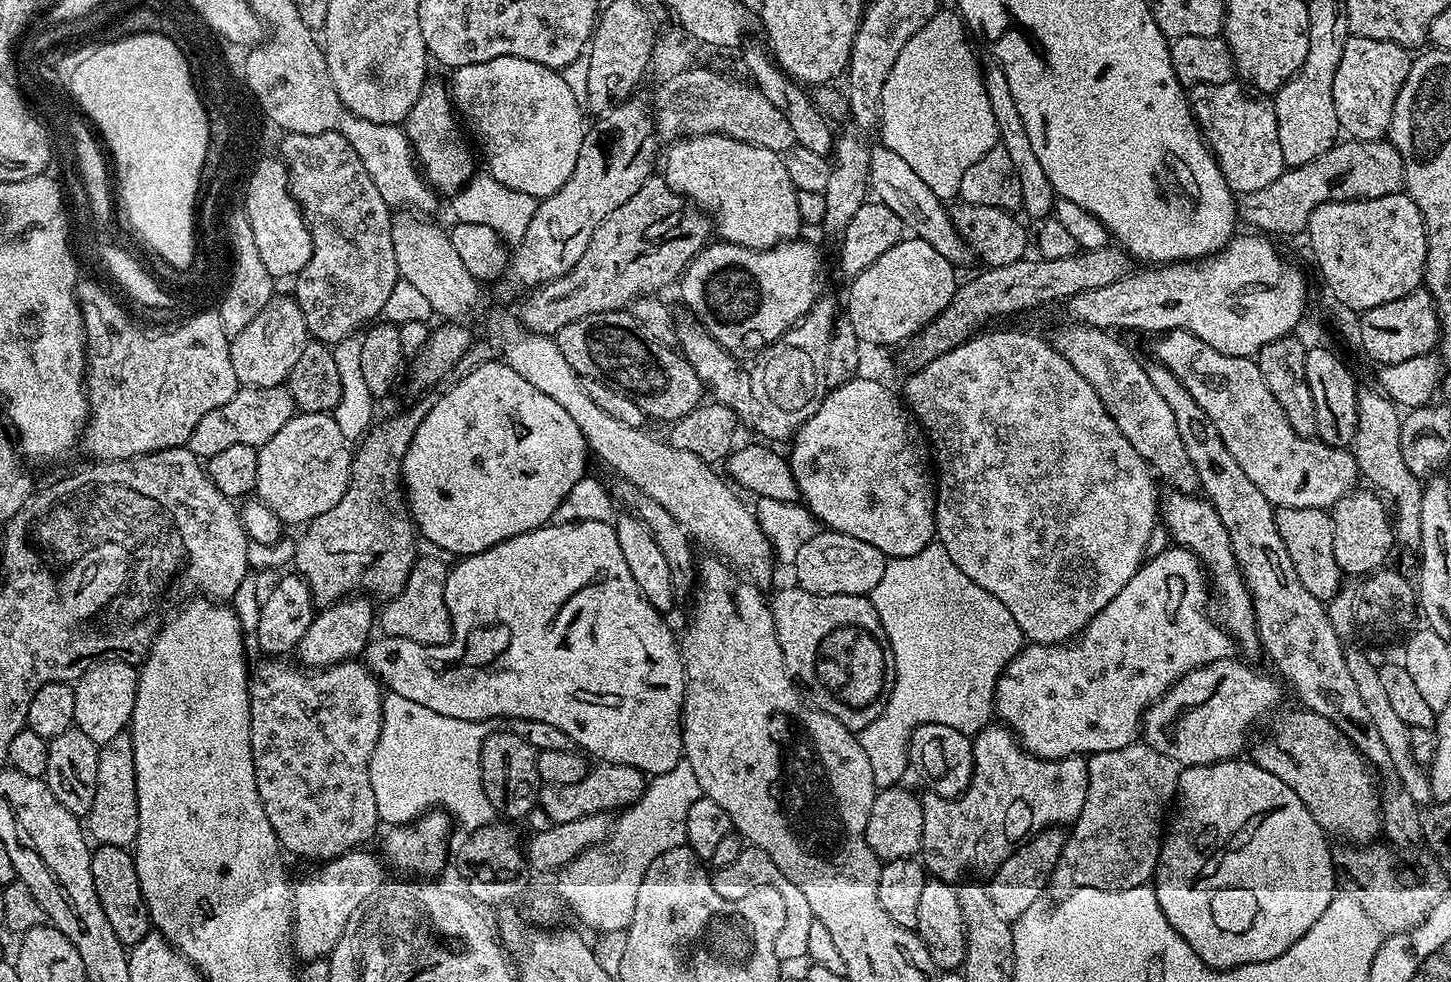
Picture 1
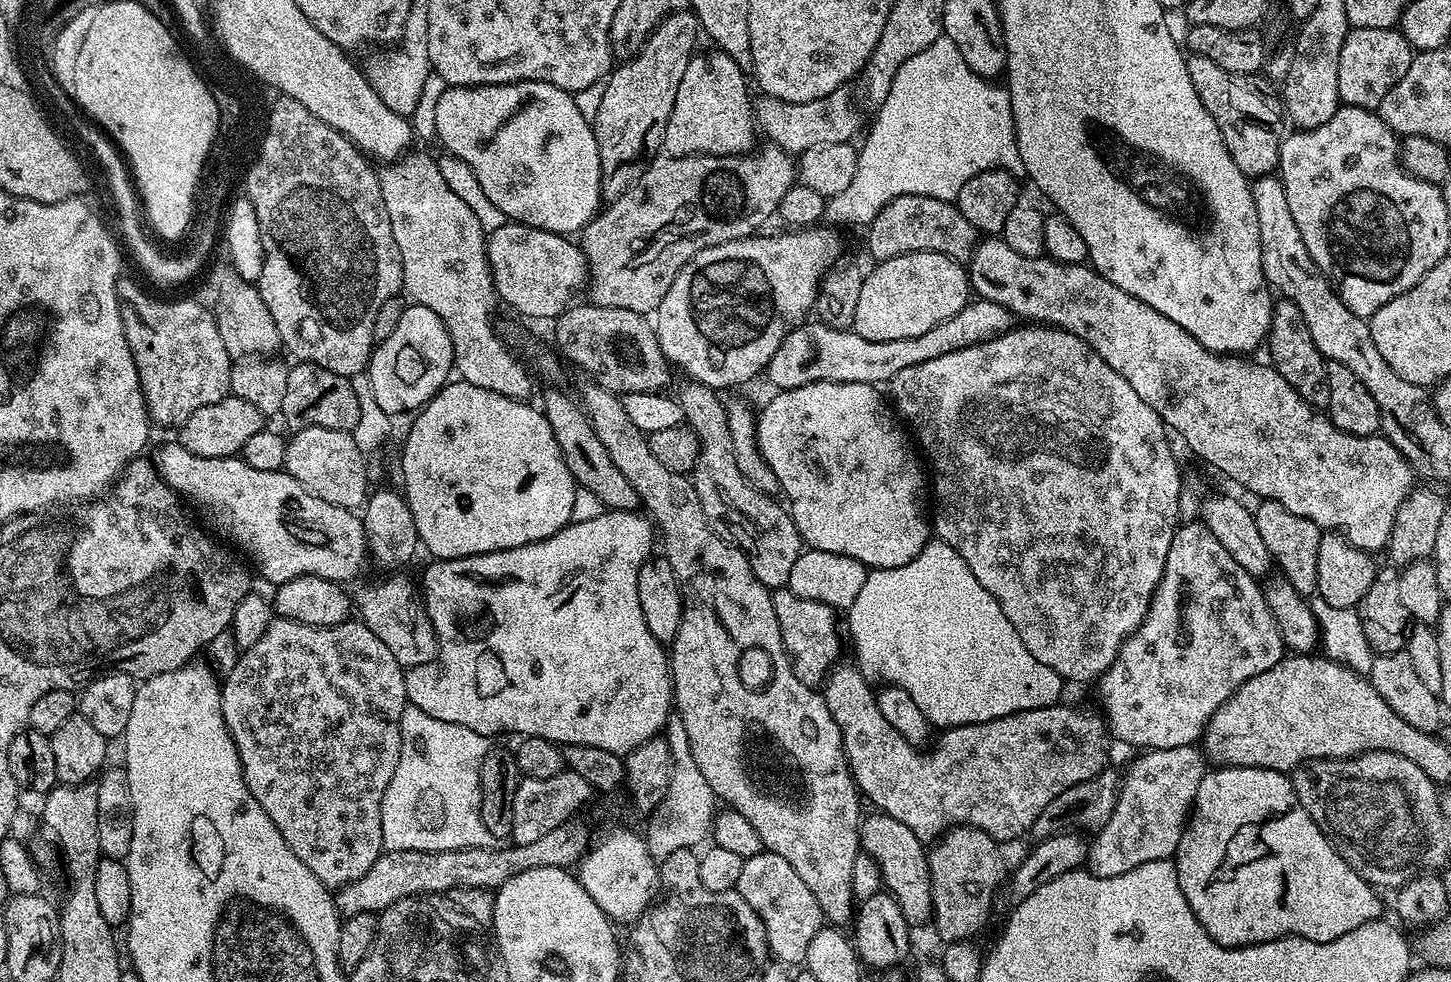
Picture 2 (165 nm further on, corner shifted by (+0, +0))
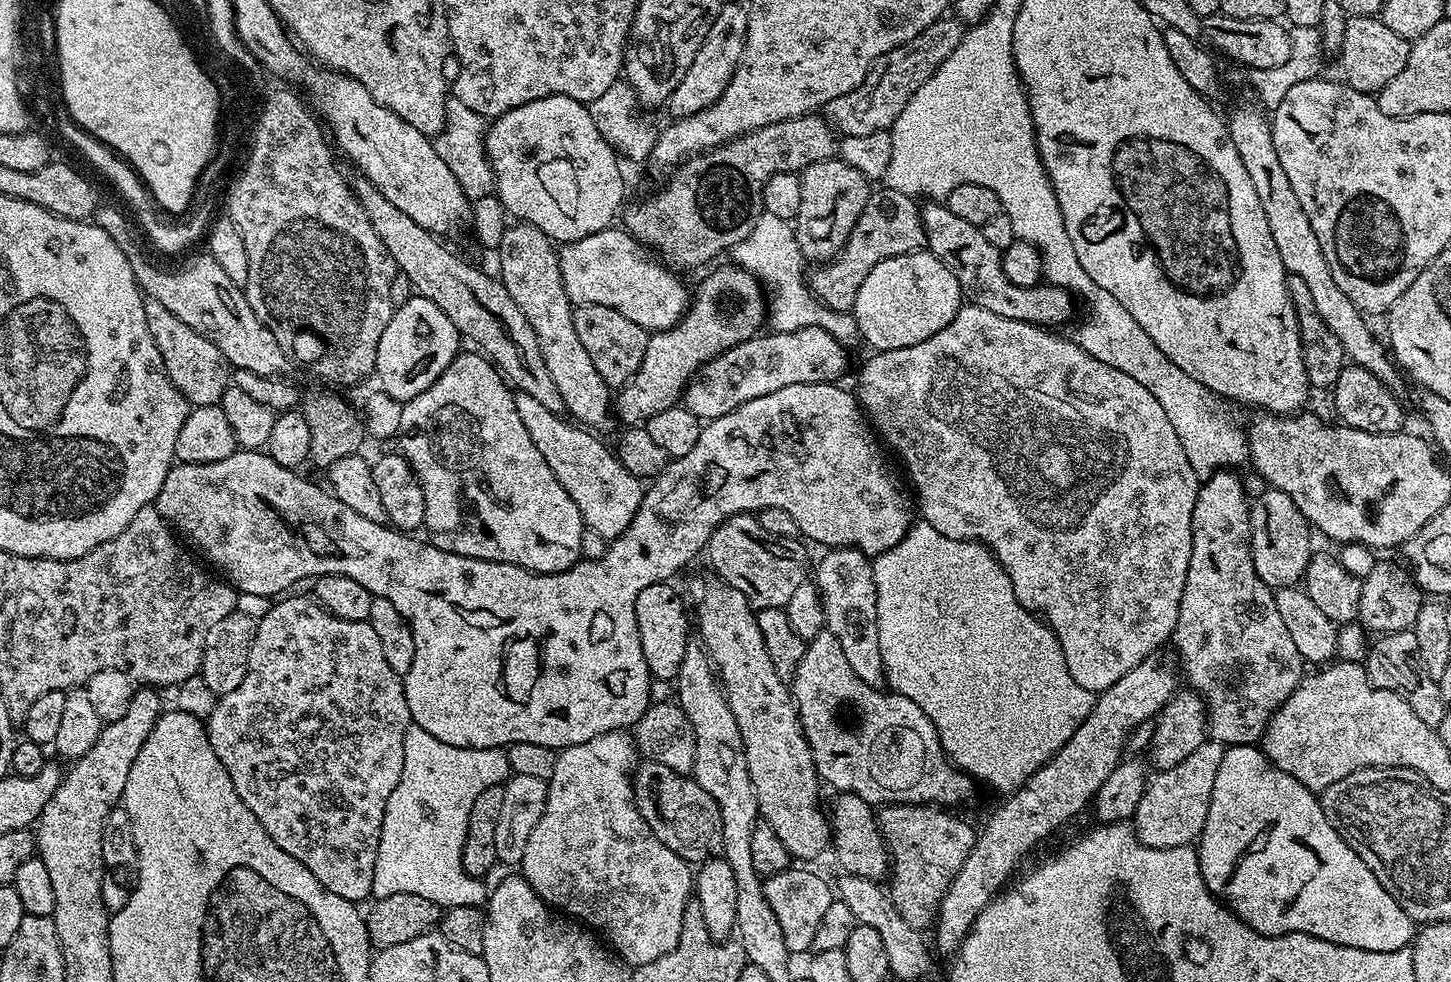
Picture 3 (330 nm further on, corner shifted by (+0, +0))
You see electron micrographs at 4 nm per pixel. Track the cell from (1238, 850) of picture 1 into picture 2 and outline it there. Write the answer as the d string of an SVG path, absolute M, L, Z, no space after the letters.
M1216 766L1205 771L1202 782L1198 782L1198 794L1192 803L1184 837L1178 842L1174 863L1178 870L1178 886L1182 894L1186 894L1186 902L1190 904L1190 910L1194 910L1194 918L1206 930L1206 934L1214 938L1214 942L1227 948L1245 948L1251 944L1265 944L1271 940L1280 940L1283 936L1301 936L1314 942L1330 942L1334 938L1342 938L1342 934L1350 934L1350 930L1368 924L1371 920L1381 919L1382 916L1380 900L1376 897L1377 889L1361 878L1339 856L1336 847L1325 836L1323 830L1316 825L1314 818L1306 814L1302 802L1298 802L1298 794L1294 794L1291 779L1285 773L1275 772L1269 768Z

